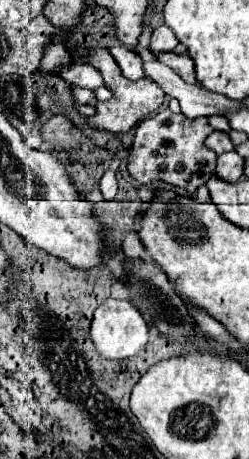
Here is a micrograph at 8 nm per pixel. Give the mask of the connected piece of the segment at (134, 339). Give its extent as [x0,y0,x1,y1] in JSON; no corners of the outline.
[90,298,148,360]

